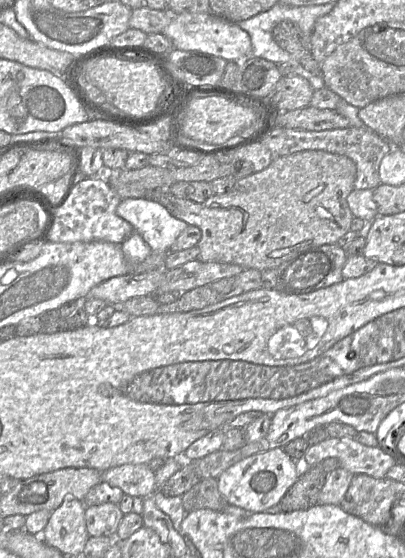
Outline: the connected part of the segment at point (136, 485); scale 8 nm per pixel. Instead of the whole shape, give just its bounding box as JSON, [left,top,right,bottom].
[102,464,158,497]

